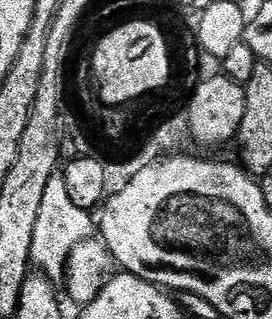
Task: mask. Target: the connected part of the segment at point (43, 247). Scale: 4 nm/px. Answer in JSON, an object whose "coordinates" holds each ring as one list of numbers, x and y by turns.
{"coordinates":[[55,173,53,180,49,180,48,186,45,187,45,196,41,200,41,209,37,215,37,224,33,228,31,260,34,269,54,283,62,283,67,272,70,252,77,247,77,244,90,239,96,233,97,226,96,223,95,226,91,223,91,217,88,211,77,208,77,204,73,204,62,173]]}

